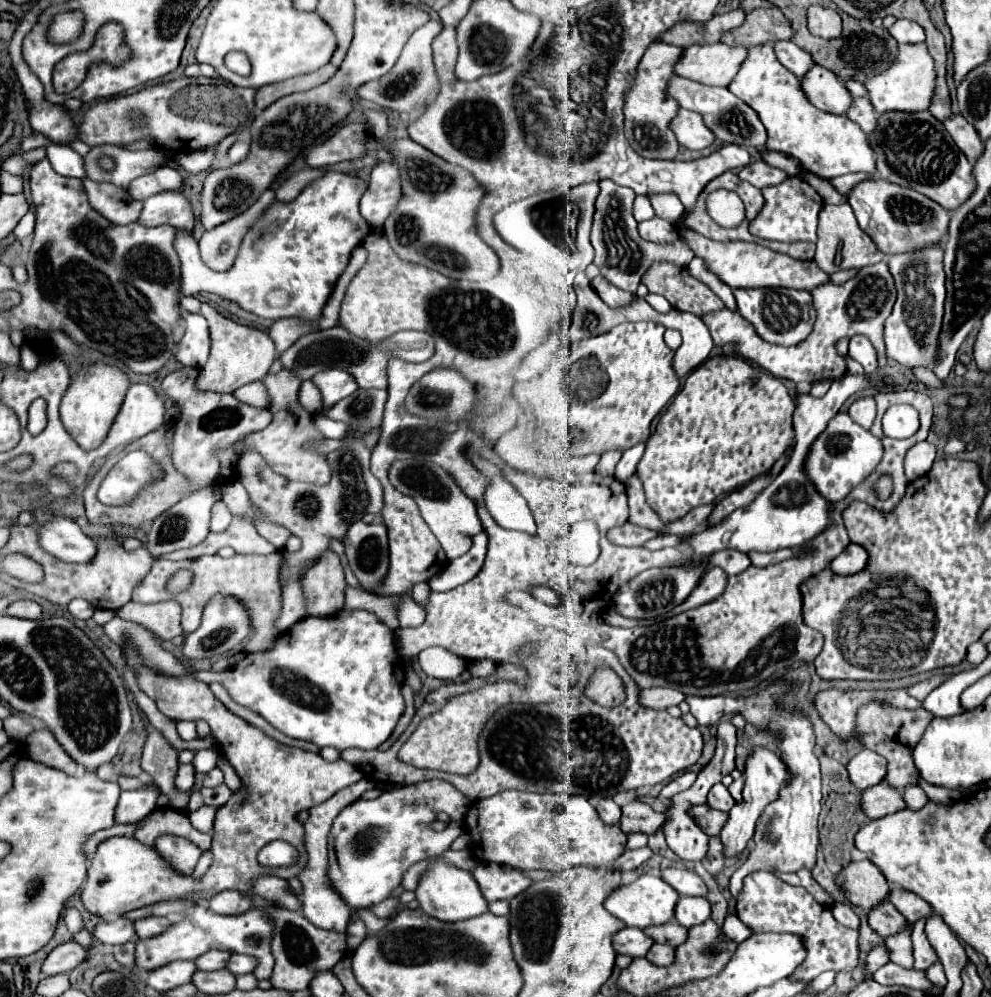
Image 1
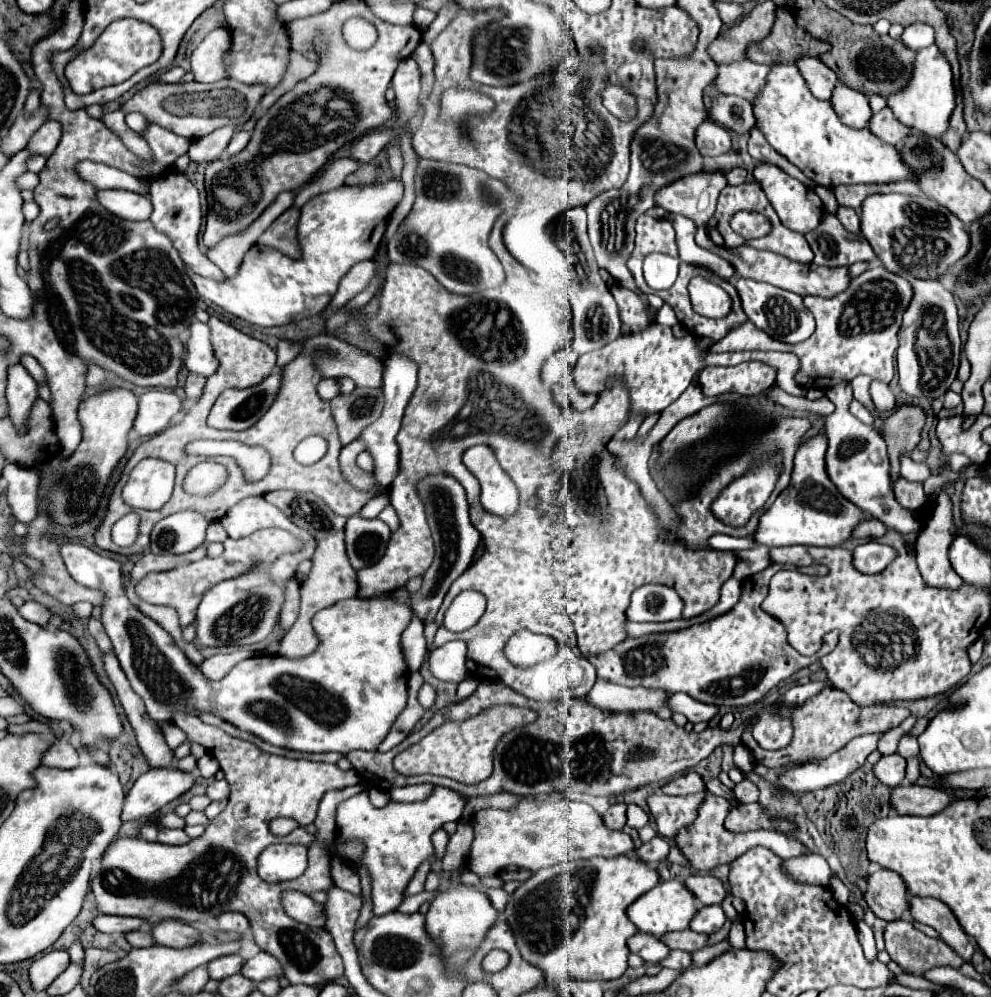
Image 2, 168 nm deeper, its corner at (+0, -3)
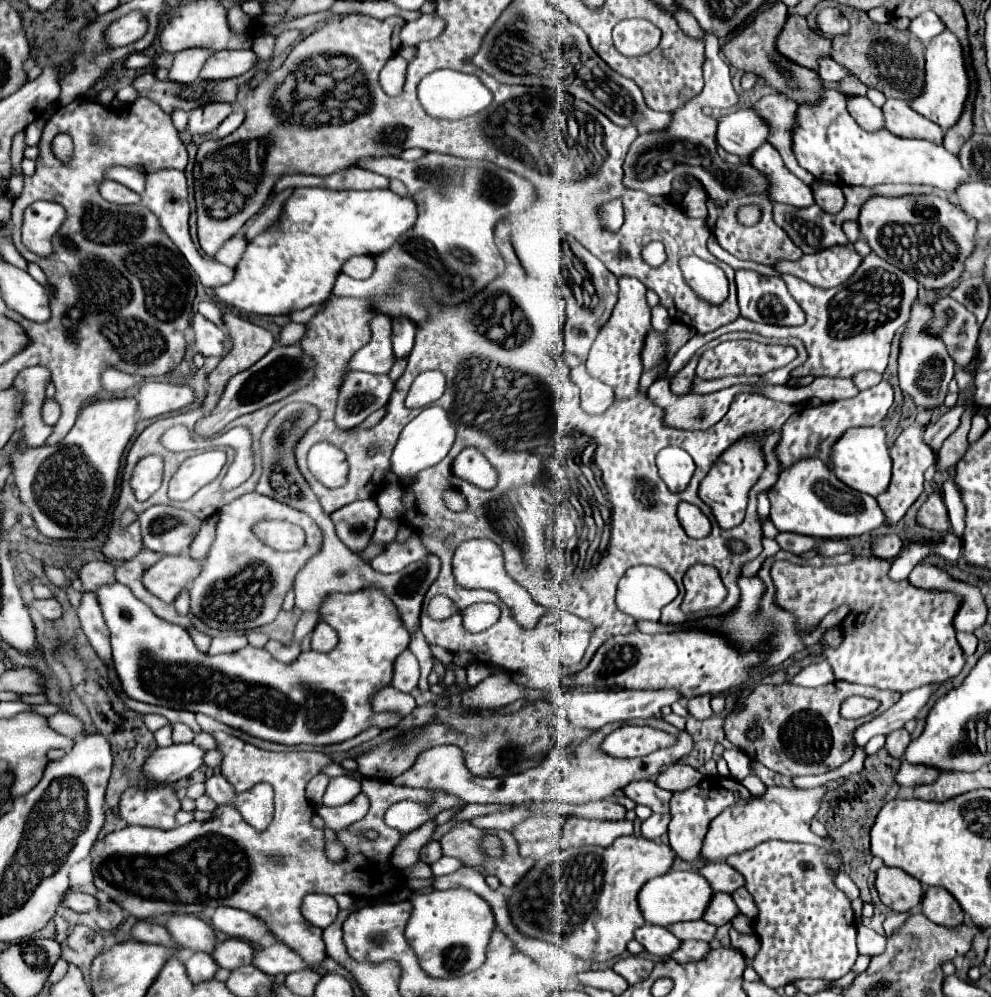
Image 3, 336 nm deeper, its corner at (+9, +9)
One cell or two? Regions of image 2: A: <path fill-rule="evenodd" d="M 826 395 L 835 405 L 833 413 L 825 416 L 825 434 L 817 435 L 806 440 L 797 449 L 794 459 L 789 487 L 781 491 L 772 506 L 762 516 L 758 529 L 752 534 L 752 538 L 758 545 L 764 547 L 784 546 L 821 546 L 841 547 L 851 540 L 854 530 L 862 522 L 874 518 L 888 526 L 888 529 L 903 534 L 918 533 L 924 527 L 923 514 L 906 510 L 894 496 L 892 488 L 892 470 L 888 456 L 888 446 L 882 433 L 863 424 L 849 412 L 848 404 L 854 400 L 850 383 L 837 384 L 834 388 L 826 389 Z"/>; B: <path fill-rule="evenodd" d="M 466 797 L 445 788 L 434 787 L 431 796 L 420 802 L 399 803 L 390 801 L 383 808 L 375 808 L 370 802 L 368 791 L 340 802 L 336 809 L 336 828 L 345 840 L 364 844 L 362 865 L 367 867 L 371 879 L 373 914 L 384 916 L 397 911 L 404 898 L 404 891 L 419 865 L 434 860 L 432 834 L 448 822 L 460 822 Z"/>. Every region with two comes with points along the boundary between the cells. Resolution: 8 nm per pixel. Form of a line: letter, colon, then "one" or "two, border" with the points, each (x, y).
A: two, border (825, 434), (825, 470), (830, 481), (840, 493), (872, 517)
B: one

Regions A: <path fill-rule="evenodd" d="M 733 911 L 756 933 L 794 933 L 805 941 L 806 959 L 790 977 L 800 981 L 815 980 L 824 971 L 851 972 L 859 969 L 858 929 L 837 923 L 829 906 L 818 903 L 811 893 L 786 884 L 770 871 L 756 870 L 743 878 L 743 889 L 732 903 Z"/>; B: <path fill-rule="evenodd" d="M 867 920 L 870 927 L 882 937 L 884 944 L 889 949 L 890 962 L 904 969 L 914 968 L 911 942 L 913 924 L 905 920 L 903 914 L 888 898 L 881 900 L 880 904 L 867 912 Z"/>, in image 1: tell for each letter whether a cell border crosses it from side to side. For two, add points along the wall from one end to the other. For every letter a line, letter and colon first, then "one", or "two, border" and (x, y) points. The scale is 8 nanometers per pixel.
A: one
B: two, border (907, 922), (899, 931), (883, 939)

